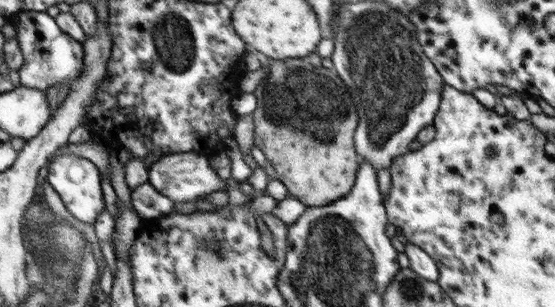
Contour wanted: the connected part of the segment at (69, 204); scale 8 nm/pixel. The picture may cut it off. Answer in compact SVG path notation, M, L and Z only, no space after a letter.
M60 154L48 164L47 182L56 190L68 212L76 219L94 225L96 217L102 213L106 204L101 186L100 172L96 165L86 158L74 154Z

